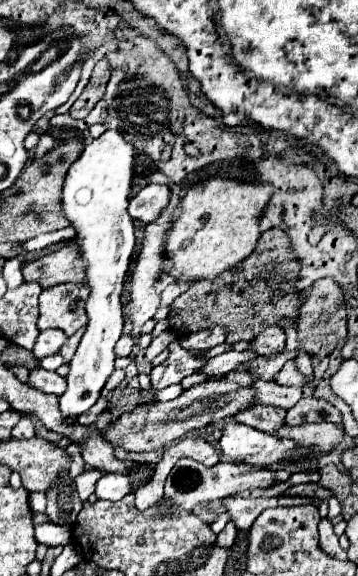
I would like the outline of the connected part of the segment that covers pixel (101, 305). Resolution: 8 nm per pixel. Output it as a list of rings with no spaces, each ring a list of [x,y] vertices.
[[[116,129],[104,131],[98,139],[92,139],[84,145],[84,151],[80,157],[70,165],[64,187],[62,187],[62,215],[70,221],[70,225],[76,229],[74,243],[80,249],[82,259],[86,261],[86,285],[90,287],[90,295],[86,299],[86,313],[88,313],[88,325],[82,335],[82,341],[70,361],[70,373],[66,377],[68,389],[60,397],[60,411],[66,417],[78,417],[86,413],[100,397],[102,387],[106,385],[108,377],[114,373],[114,345],[122,335],[122,285],[126,281],[126,271],[136,247],[136,235],[134,235],[134,221],[128,215],[128,197],[130,197],[130,183],[134,175],[134,147],[124,141],[124,137]]]

